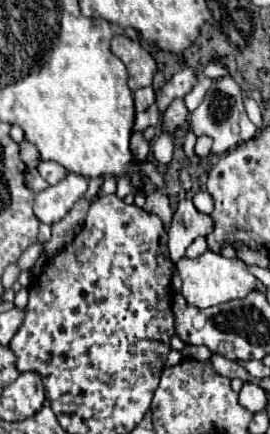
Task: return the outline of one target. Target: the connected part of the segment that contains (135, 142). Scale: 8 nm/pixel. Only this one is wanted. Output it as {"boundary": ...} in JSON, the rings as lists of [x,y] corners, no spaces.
{"boundary":[[[134,132],[132,138],[130,138],[130,150],[132,150],[134,160],[136,162],[142,162],[150,154],[150,142],[144,140],[144,136],[140,132]]]}

